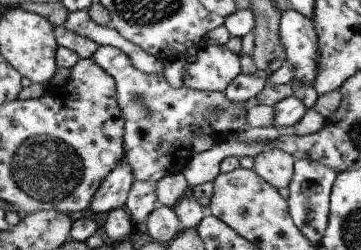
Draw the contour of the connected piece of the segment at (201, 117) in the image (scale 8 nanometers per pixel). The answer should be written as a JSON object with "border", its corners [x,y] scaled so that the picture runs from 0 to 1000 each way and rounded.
{"border":[[[277,180],[252,232],[291,292],[299,292],[316,316],[321,348],[321,396],[343,484],[343,608],[341,644],[360,660],[366,692],[371,692],[374,724],[421,724],[421,732],[443,728],[454,708],[474,696],[493,696],[521,660],[521,644],[532,632],[532,540],[565,532],[593,552],[596,572],[615,564],[643,564],[659,556],[665,572],[704,572],[704,564],[731,564],[748,572],[753,556],[781,556],[792,540],[856,540],[886,524],[906,488],[903,468],[892,468],[886,452],[875,452],[867,436],[856,436],[837,468],[837,480],[809,508],[737,508],[698,512],[687,500],[679,460],[670,460],[670,428],[676,412],[637,412],[637,396],[626,388],[623,368],[615,372],[571,372],[521,356],[521,348],[493,348],[493,356],[471,344],[465,324],[454,316],[452,292],[438,300],[404,300],[393,284],[366,260],[360,236],[321,188]]]}

